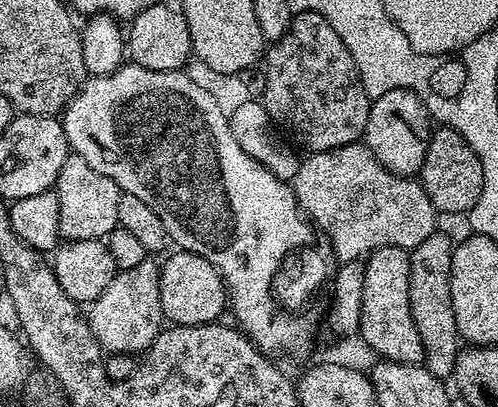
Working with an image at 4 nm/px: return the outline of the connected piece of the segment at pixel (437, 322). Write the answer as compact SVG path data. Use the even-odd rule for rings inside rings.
M437 230L434 234L430 234L430 238L426 238L426 242L422 242L410 252L410 310L414 326L418 326L418 338L422 338L424 347L422 364L430 374L441 378L451 377L456 365L456 355L460 353L462 347L458 326L454 322L454 302L450 298L450 262L453 247L454 240L443 236L443 231Z

